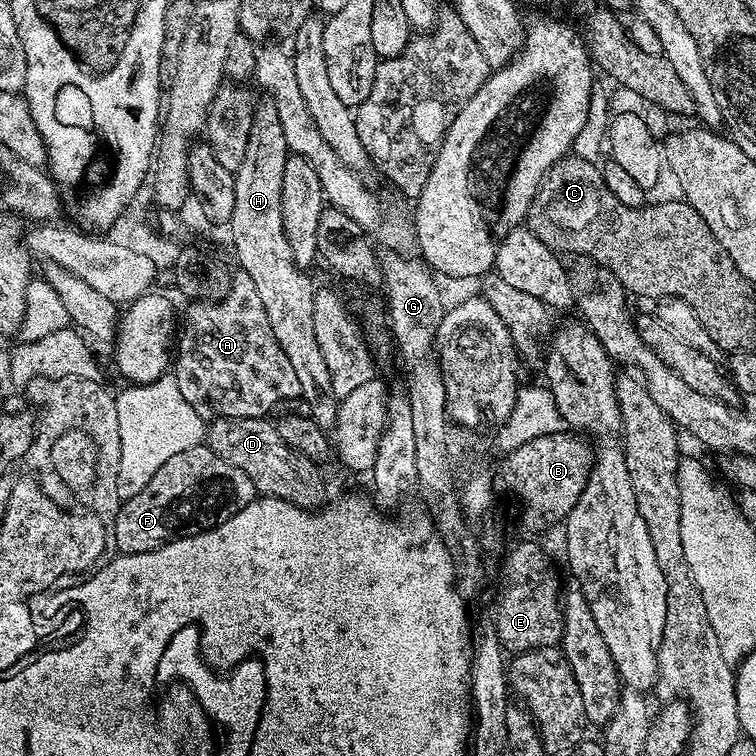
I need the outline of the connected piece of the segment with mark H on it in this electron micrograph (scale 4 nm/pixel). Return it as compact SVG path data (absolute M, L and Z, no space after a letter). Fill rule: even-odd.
M267 98L261 99L254 110L254 122L250 122L250 139L246 142L246 158L235 172L234 214L230 221L232 248L236 251L238 268L250 274L262 298L266 318L270 318L270 330L278 338L278 346L286 353L290 366L300 383L299 399L304 400L307 415L319 428L331 429L336 421L338 398L334 386L330 386L330 372L318 350L318 338L314 335L314 298L317 289L312 288L309 273L296 263L296 256L286 242L286 230L282 230L282 174L290 155L286 146L286 133L278 122L278 106Z

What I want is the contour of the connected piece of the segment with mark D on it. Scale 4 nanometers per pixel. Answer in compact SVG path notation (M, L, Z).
M268 418L213 419L206 428L207 451L218 454L220 460L230 462L230 466L238 466L246 478L255 486L257 493L274 498L282 498L299 508L316 510L325 503L324 480L320 477L321 469L310 458L298 454L286 442L278 438L275 423Z

